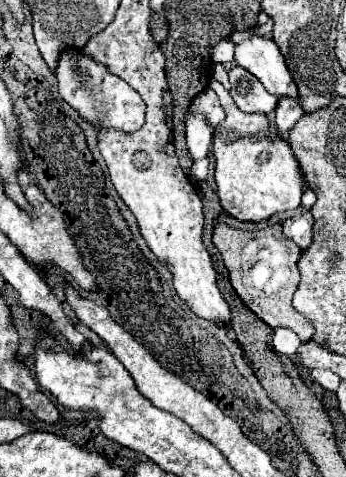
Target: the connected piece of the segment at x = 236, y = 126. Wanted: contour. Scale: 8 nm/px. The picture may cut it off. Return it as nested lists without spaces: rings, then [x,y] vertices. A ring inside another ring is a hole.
[[[212,78],[208,86],[218,94],[226,112],[226,120],[216,126],[212,138],[212,152],[216,156],[216,184],[222,208],[230,216],[246,222],[268,220],[278,212],[298,208],[306,180],[290,144],[272,134],[264,114],[246,114],[238,110],[232,96],[218,80]]]

